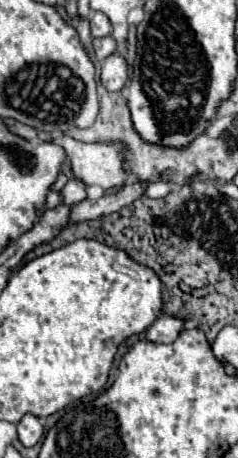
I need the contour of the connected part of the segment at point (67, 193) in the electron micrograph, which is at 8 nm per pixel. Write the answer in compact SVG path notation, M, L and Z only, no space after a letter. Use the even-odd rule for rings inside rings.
M71 177L67 181L67 185L61 189L61 197L63 197L63 201L61 201L63 205L75 205L85 199L85 185Z

